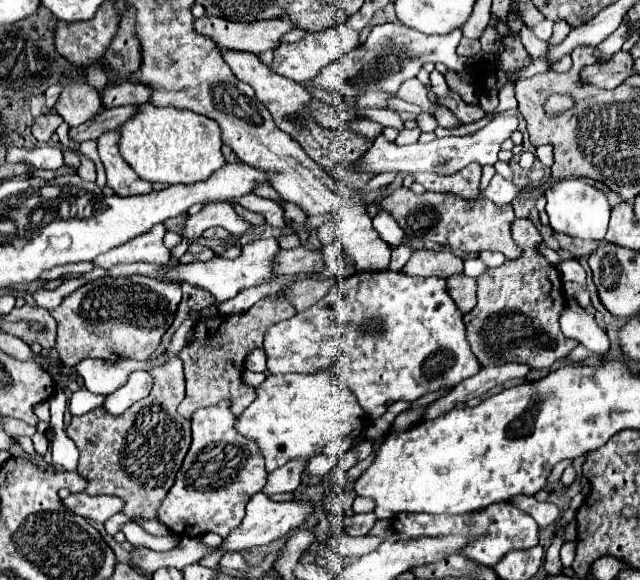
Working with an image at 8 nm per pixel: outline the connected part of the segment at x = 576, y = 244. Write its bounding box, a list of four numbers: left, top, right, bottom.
[555,233,603,257]

